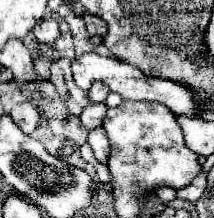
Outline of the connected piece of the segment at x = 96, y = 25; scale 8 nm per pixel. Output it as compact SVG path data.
M83 16L83 20L85 20L89 36L101 36L101 38L105 38L107 24L103 24L103 20L99 20L97 16Z

